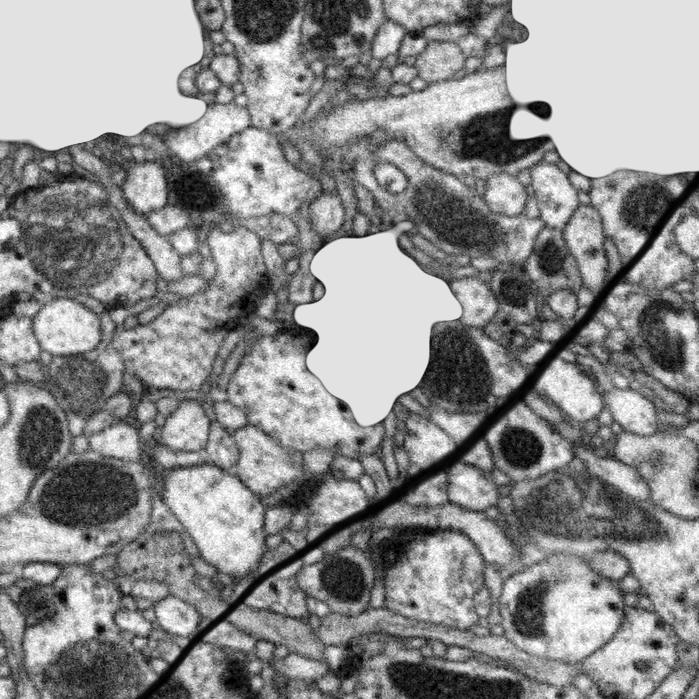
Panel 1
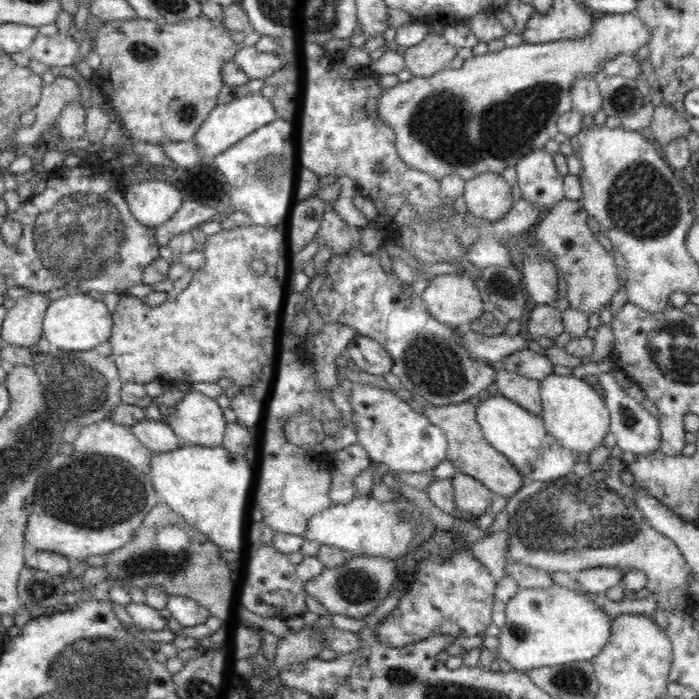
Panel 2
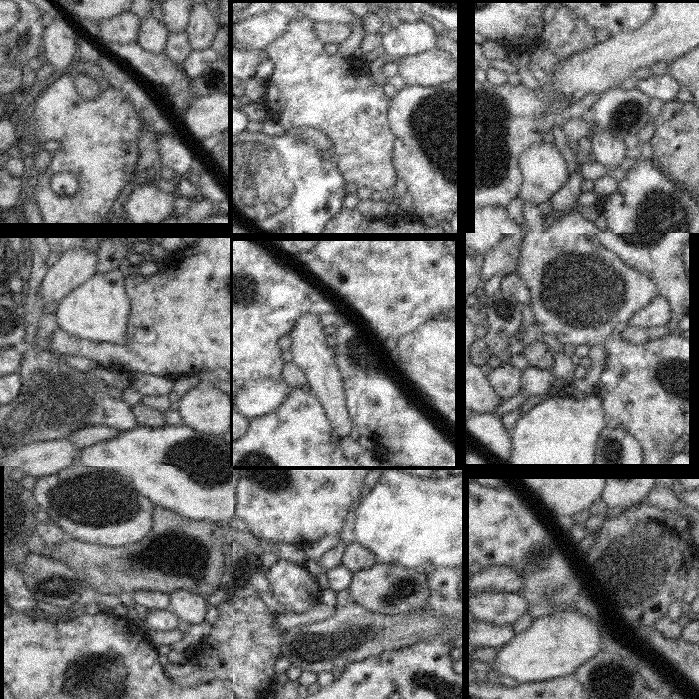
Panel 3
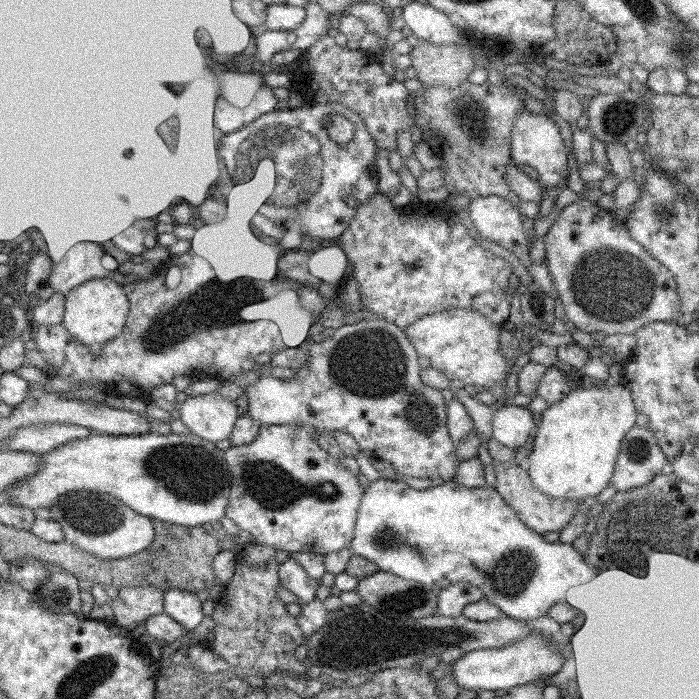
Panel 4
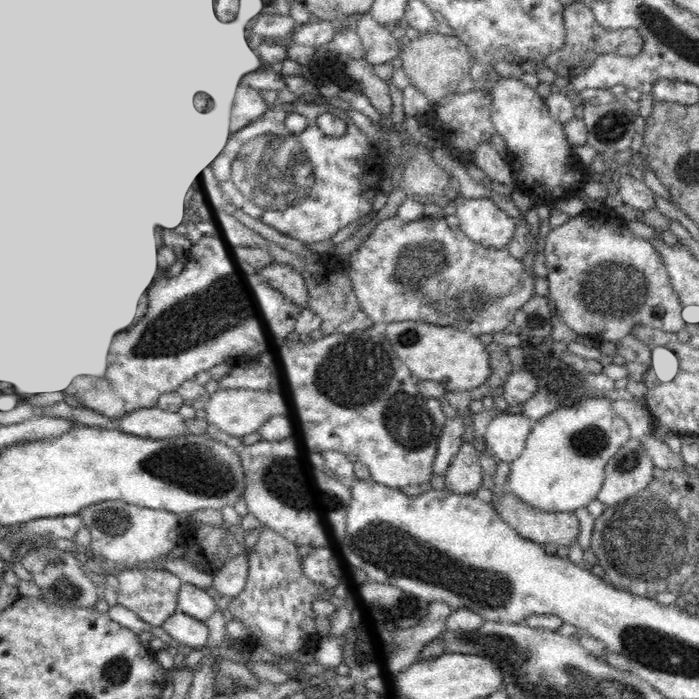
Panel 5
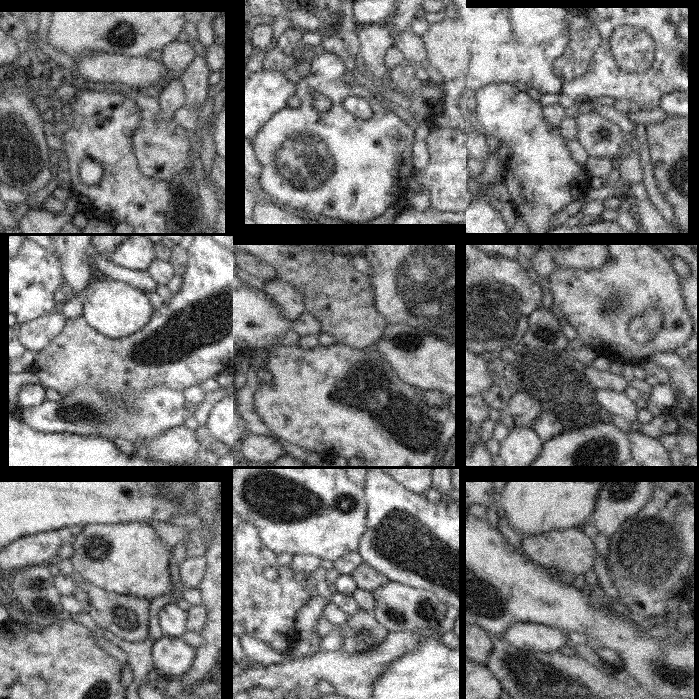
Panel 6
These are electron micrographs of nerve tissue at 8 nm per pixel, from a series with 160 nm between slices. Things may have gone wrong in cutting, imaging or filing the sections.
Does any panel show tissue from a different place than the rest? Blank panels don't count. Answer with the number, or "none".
none

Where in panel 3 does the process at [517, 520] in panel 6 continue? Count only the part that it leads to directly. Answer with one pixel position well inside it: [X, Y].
[553, 444]

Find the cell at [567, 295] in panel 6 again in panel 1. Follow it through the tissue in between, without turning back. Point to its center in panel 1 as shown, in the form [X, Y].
[583, 233]

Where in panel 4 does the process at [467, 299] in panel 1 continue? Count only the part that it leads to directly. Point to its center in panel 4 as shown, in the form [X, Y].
[464, 344]

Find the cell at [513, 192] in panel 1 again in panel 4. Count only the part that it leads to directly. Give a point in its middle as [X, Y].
[494, 219]

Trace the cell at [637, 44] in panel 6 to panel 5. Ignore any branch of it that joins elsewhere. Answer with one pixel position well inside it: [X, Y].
[584, 41]

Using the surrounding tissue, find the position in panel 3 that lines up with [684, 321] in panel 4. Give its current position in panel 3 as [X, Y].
[663, 329]

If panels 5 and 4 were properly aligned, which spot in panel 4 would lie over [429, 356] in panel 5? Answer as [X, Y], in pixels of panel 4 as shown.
[442, 352]

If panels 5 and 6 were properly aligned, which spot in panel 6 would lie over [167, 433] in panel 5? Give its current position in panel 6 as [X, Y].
[161, 440]

